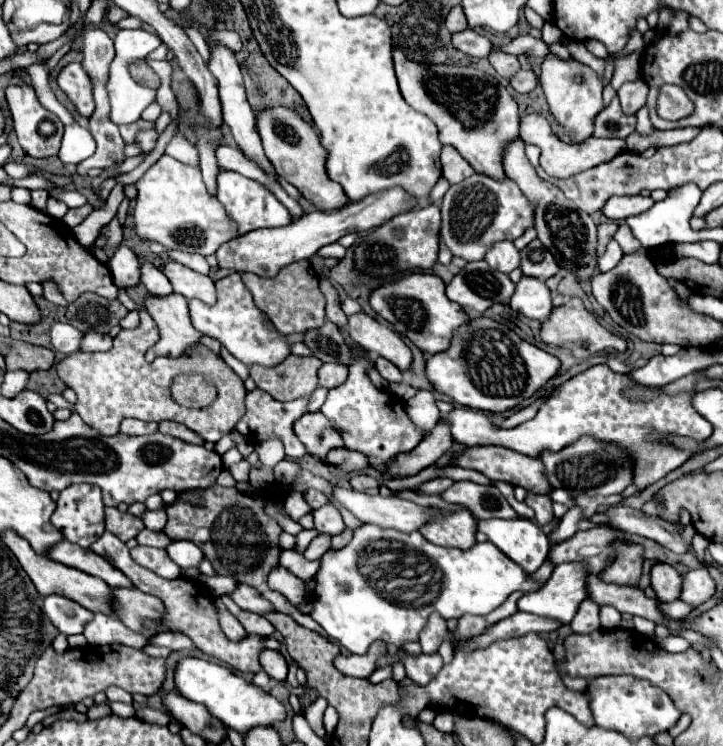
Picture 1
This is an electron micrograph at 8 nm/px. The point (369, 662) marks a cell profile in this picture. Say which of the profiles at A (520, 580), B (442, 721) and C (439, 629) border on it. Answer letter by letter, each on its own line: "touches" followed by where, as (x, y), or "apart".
A: touches (368, 648)
B: apart
C: apart

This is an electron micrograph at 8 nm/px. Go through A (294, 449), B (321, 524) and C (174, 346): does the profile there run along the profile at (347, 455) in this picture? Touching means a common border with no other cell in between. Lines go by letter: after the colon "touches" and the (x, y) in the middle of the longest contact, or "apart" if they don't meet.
A: apart
B: apart
C: apart

